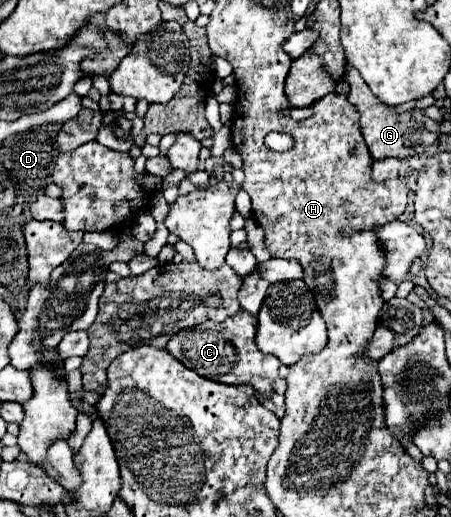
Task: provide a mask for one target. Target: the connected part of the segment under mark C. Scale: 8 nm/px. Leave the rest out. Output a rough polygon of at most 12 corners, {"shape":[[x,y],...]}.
{"shape":[[240,309],[176,333],[166,349],[184,367],[270,399],[280,361],[254,343]]}

